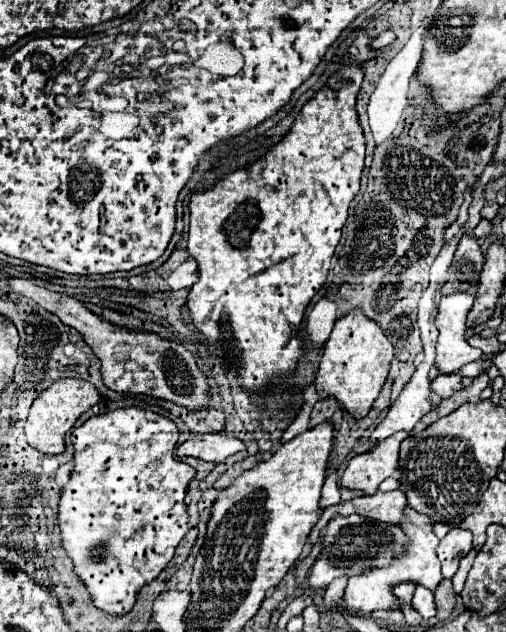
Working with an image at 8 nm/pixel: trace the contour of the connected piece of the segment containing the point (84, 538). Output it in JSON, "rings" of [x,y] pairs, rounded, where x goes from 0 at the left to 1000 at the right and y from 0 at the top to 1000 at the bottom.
{"rings":[[[267,642],[184,658],[140,684],[148,741],[121,775],[113,823],[125,867],[144,889],[144,905],[172,927],[180,953],[211,972],[247,975],[259,968],[275,934],[330,899],[350,861],[374,839],[362,788],[370,766],[385,753],[385,741],[350,728],[350,693],[350,674],[334,661]]]}

